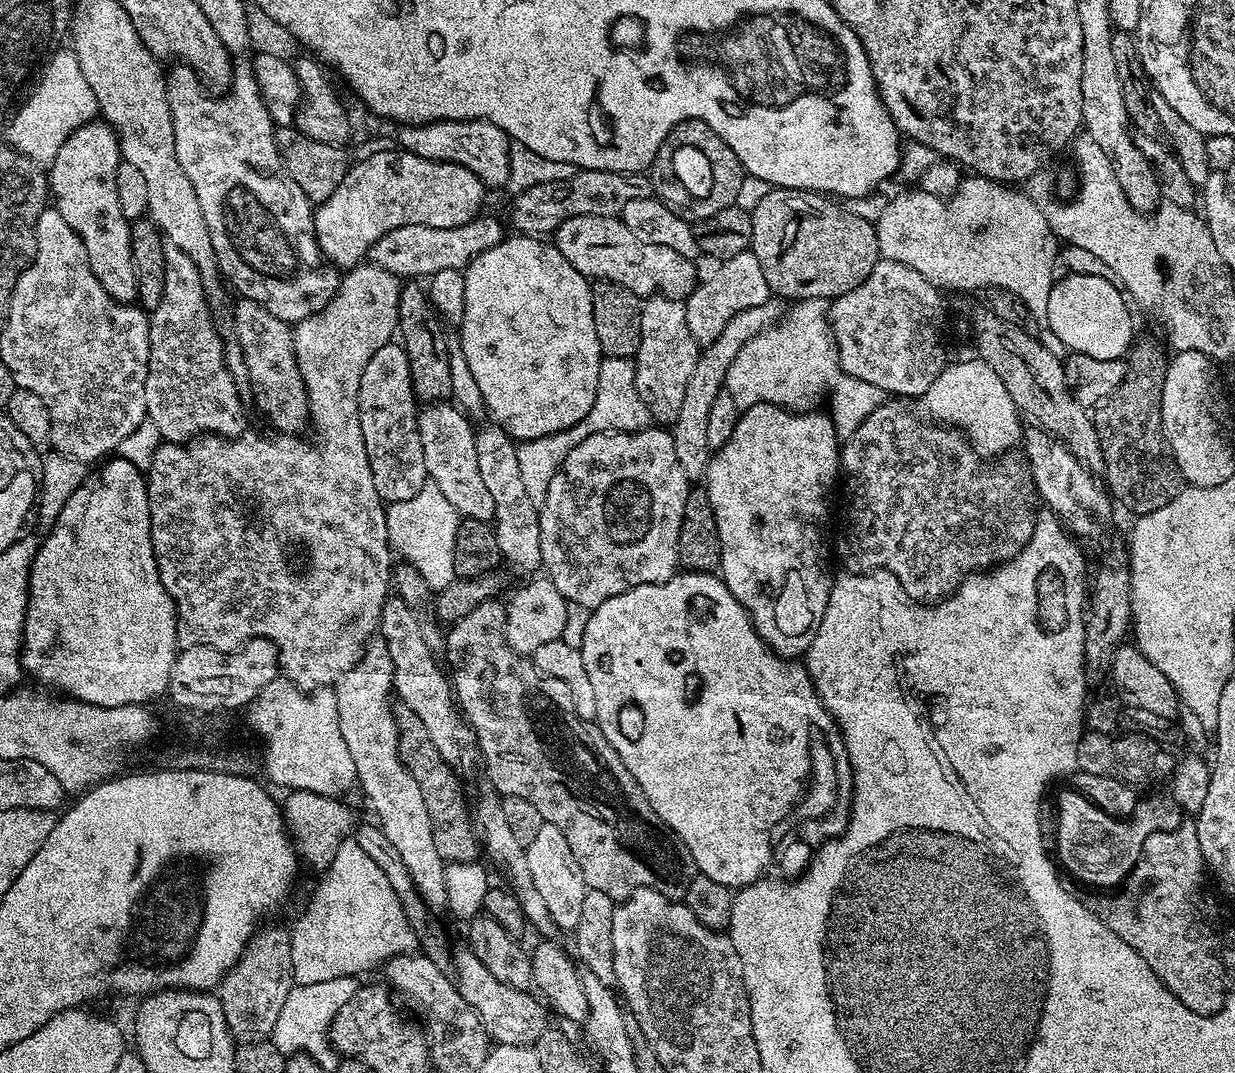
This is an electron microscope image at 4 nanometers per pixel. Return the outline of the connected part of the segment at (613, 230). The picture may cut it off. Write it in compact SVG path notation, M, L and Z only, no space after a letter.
M579 216L557 226L554 233L557 250L589 281L609 280L626 286L636 296L647 298L658 295L671 300L684 300L697 286L696 264L678 250L642 242L619 218L614 216Z

